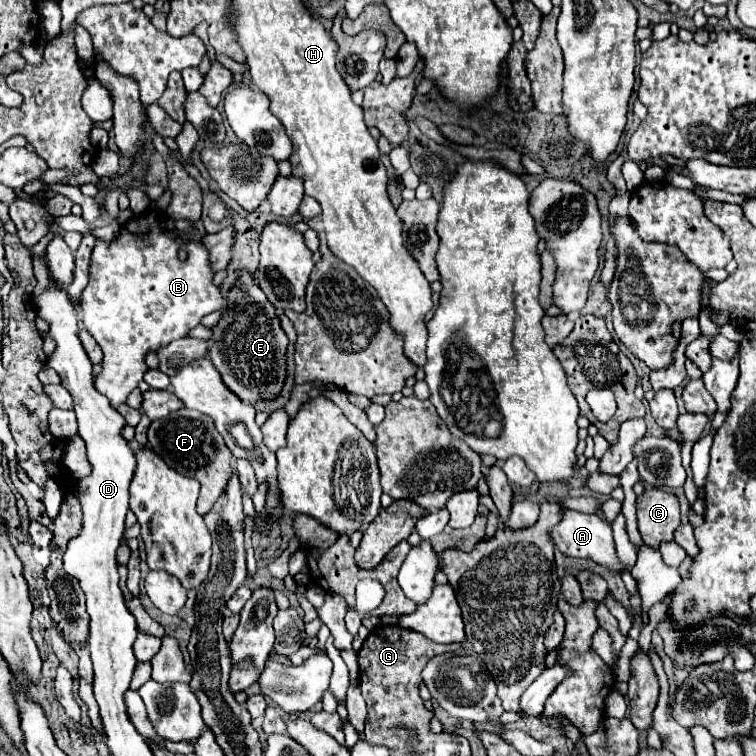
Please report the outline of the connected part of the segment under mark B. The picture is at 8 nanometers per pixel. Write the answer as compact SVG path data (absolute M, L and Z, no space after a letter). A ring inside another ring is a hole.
M147 209L147 213L139 221L129 221L113 241L97 241L93 249L91 279L81 295L81 323L95 337L105 355L101 363L103 369L93 379L95 389L103 393L117 409L121 403L125 403L127 395L137 387L137 383L149 369L145 365L145 355L149 351L157 351L159 347L175 339L187 337L189 329L197 327L203 315L223 309L225 297L213 285L213 271L209 265L207 249L201 243L177 241L161 227L161 213L155 209ZM181 247L185 247L187 251L185 259L179 257Z

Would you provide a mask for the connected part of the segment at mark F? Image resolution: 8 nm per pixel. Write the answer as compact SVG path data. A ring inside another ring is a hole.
M183 407L165 419L153 421L147 435L151 447L165 459L167 465L171 465L173 469L177 469L187 477L201 481L201 497L197 501L197 513L205 515L213 507L217 497L225 491L227 481L233 473L233 455L229 453L221 433L217 433L209 415Z

